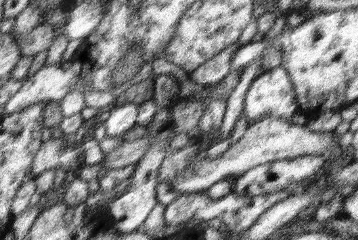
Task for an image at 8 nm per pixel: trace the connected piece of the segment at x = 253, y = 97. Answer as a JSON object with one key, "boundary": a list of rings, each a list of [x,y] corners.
{"boundary":[[[283,66],[262,72],[251,82],[242,116],[247,118],[249,126],[265,117],[279,117],[291,120],[299,110],[294,86]]]}

